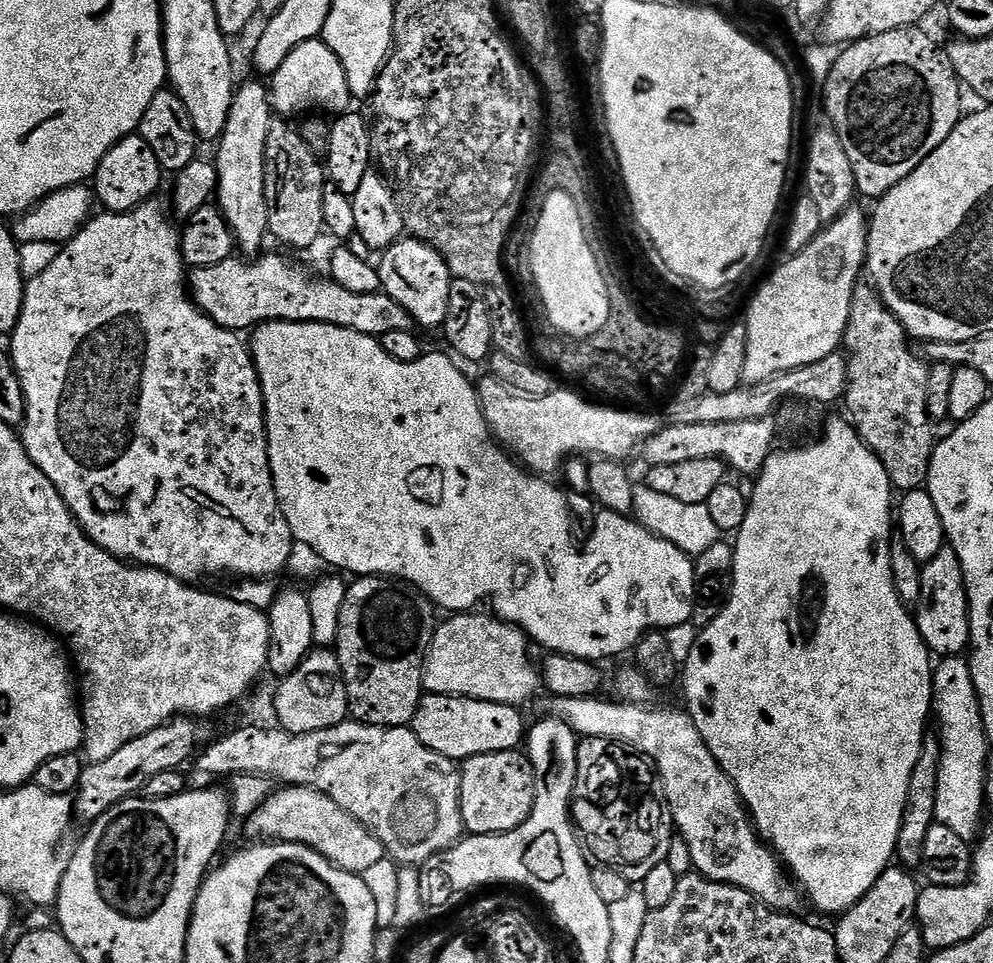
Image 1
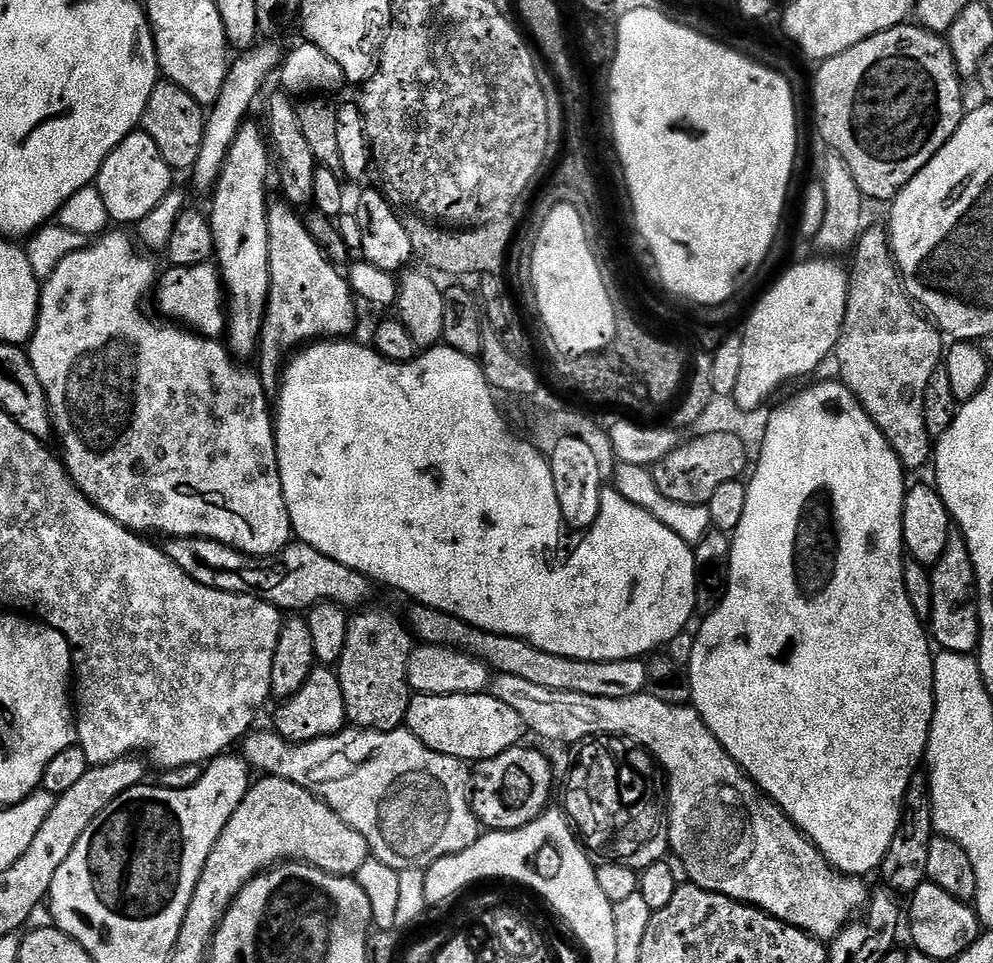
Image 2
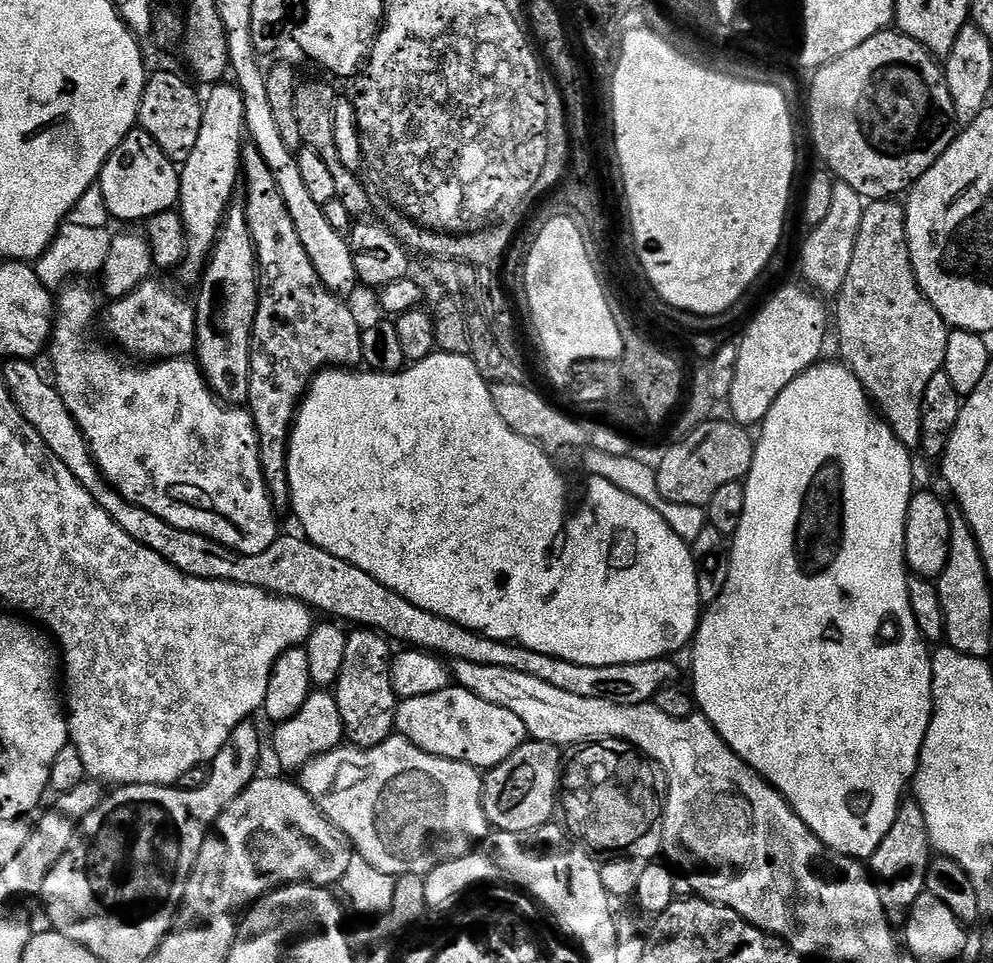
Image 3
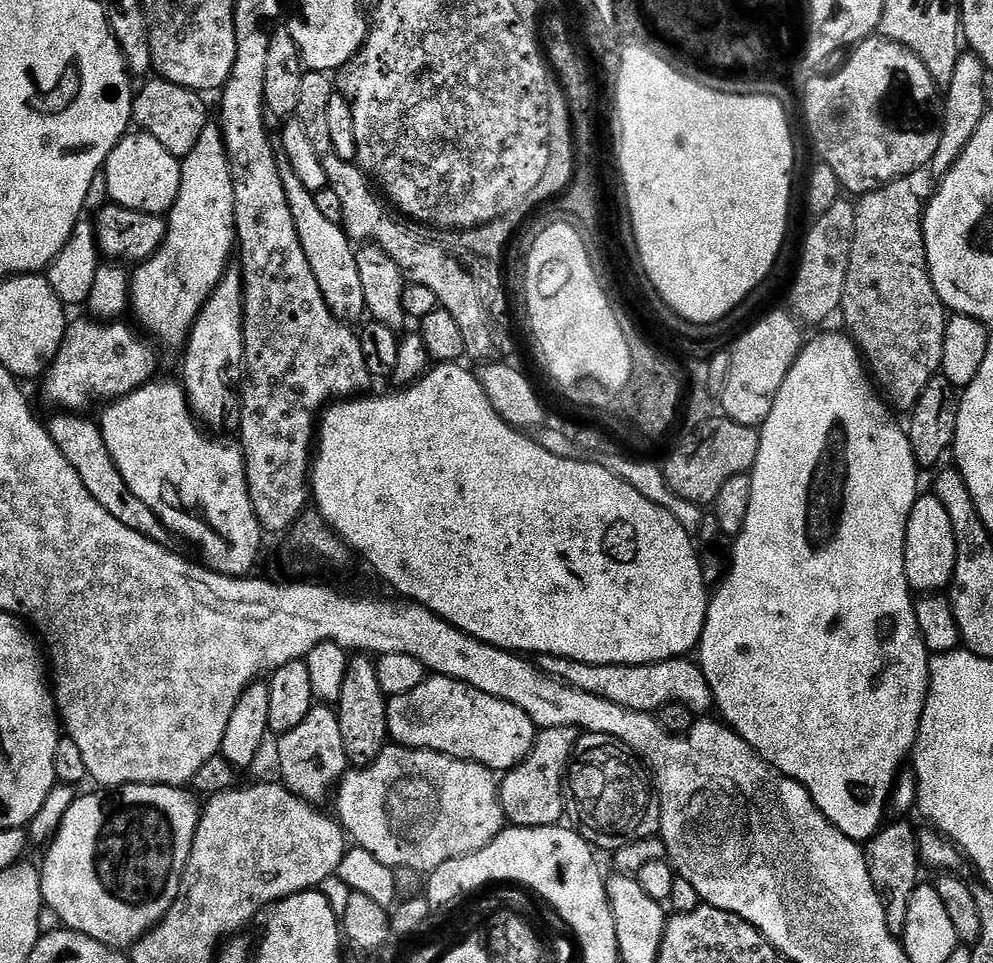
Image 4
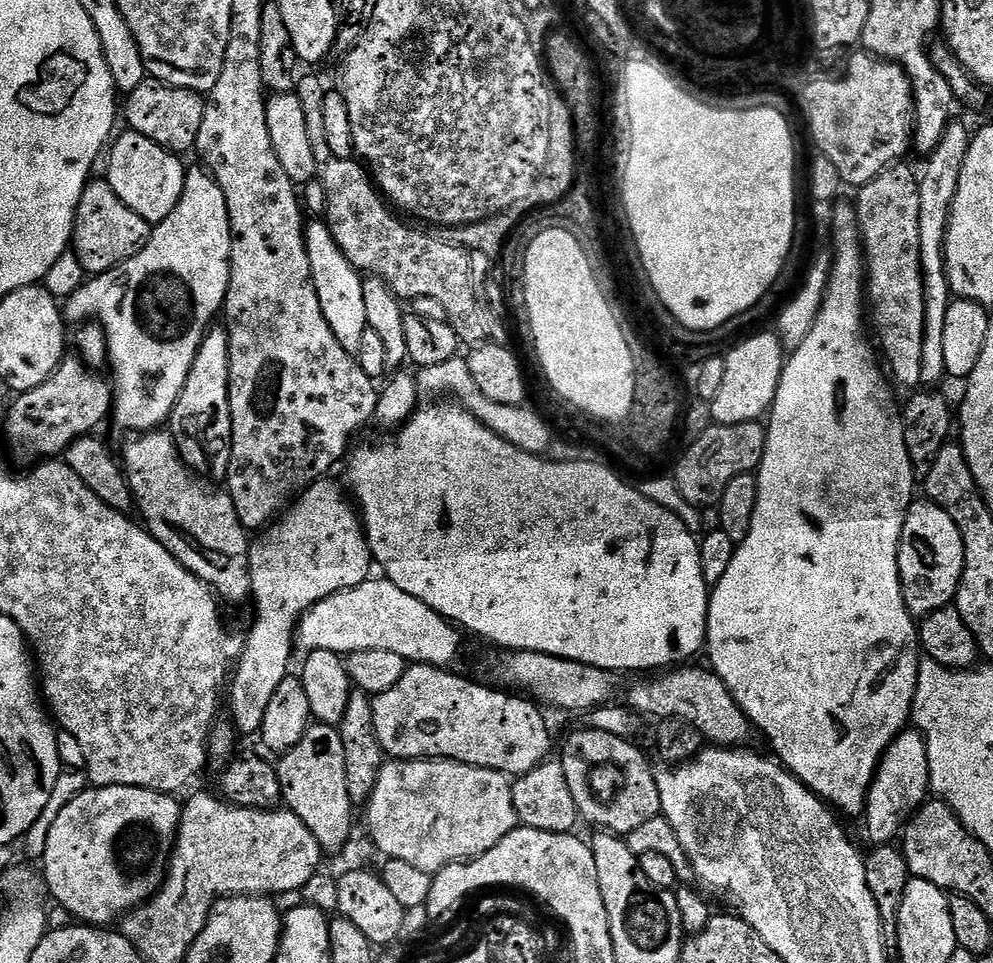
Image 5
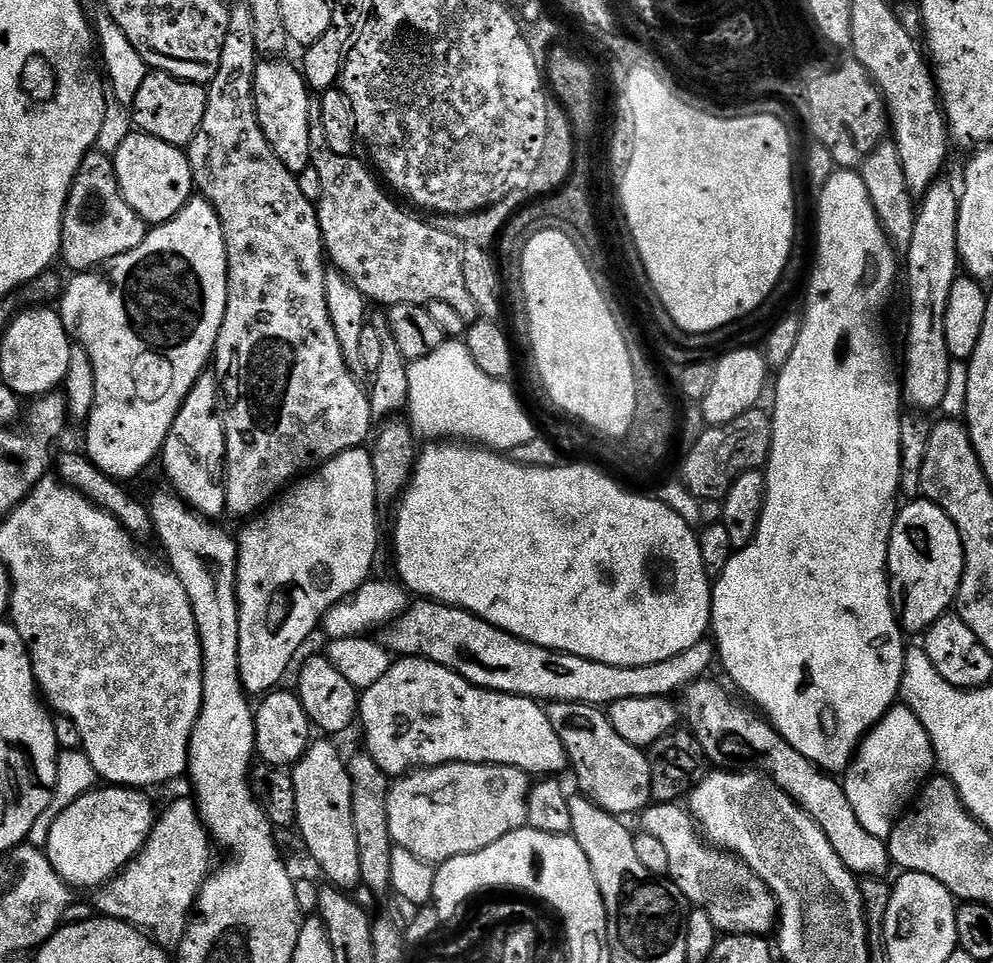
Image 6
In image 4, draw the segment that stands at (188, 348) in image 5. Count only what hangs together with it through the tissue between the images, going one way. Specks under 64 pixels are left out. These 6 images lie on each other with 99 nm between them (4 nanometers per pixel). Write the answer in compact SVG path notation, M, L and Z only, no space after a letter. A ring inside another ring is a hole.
M209 122L202 130L194 150L180 160L180 189L172 211L167 213L168 233L162 246L149 260L130 276L130 312L136 315L135 323L153 341L160 340L168 348L183 349L188 343L194 322L202 306L210 298L214 286L223 278L229 267L228 255L233 255L236 244L236 211L234 210L234 182L228 165L228 151L219 123Z

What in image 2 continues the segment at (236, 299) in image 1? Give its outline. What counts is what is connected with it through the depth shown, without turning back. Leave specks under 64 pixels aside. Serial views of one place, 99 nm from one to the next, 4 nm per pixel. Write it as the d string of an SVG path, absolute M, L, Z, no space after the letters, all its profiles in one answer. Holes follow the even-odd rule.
M209 262L181 268L165 267L159 273L154 289L154 300L160 303L159 315L168 322L179 322L198 336L220 338L226 332L226 293L220 269Z

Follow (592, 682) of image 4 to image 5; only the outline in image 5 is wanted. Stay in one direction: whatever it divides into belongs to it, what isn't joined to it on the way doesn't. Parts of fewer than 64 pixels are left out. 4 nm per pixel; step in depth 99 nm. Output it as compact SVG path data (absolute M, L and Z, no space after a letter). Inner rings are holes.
M680 666L675 670L665 671L663 674L656 674L652 684L644 680L636 684L628 692L627 707L641 717L656 716L665 720L685 720L690 722L700 731L701 736L709 745L718 748L735 748L744 750L754 737L752 723L746 718L746 714L734 702L732 691L718 678L718 674L712 671L711 667L688 668L692 666Z

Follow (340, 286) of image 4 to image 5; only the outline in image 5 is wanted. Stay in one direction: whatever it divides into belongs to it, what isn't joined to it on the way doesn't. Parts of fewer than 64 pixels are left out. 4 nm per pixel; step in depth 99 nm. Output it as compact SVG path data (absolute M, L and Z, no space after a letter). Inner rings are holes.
M313 219L305 227L304 241L306 254L310 258L310 274L314 290L318 294L318 303L322 305L322 314L330 325L330 330L334 330L334 338L342 342L346 351L355 354L358 345L362 343L362 334L366 334L368 329L366 306L362 295L364 276L352 265L350 258L342 254L342 246L334 242L334 234L330 234L323 219Z

